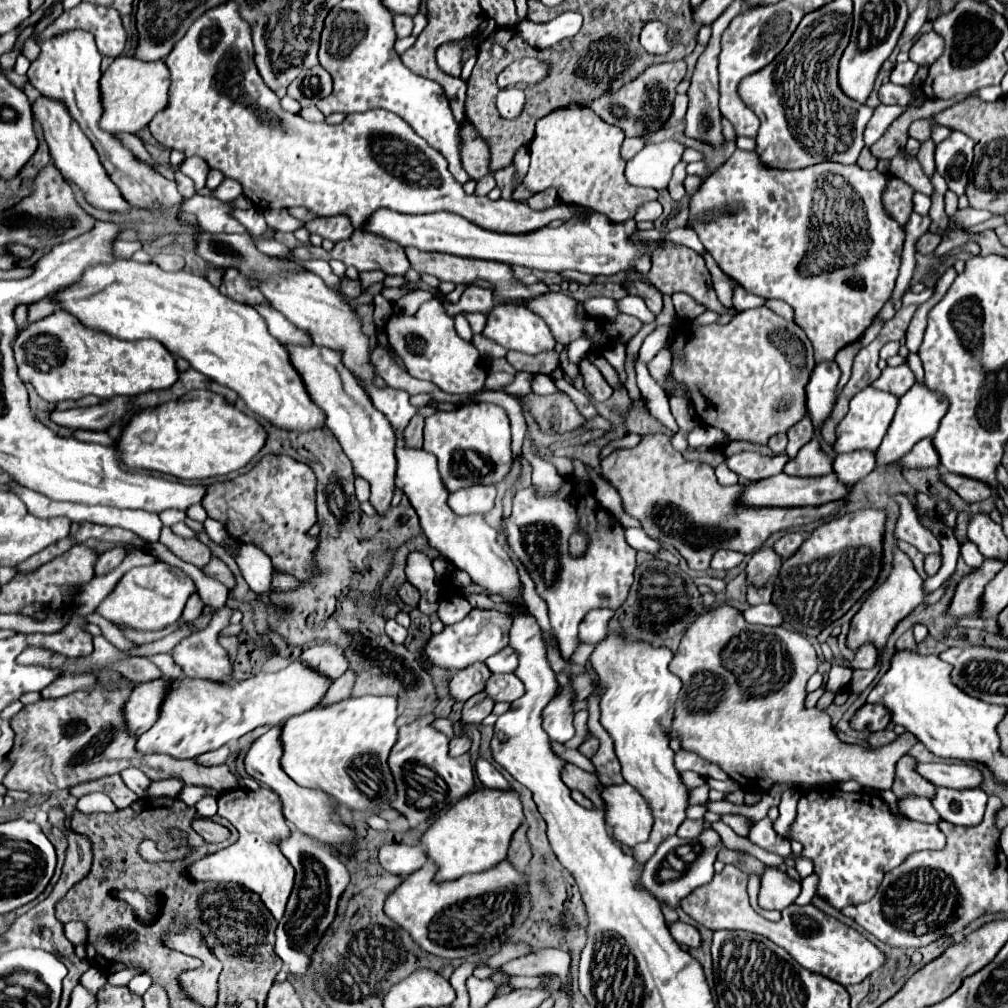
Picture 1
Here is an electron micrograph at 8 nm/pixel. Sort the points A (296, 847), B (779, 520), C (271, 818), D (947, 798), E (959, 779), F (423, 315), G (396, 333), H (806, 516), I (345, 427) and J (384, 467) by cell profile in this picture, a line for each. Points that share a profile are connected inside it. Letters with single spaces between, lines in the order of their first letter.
A
B H
C
D
E
F G
I J

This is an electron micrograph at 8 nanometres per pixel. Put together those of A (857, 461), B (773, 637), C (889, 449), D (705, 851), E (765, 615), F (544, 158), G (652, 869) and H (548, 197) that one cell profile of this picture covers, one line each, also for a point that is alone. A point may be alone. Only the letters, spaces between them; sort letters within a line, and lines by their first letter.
A
B
C
D G
E
F
H

